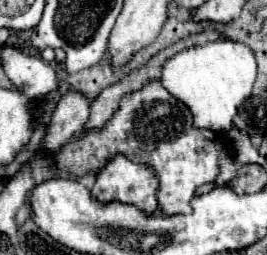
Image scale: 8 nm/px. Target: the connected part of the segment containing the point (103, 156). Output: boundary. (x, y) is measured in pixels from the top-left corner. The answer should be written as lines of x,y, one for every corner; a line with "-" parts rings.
152,81
144,89
126,95
118,113
102,129
84,131
72,137
54,157
54,163
60,171
70,173
72,177
84,177
90,173
96,175
116,153
122,153
136,163
146,163
148,157
148,165
160,177
158,205
164,213
176,215
188,213
188,201
200,185
216,181
222,151
224,141
218,133
212,129
196,129
188,107
172,97
160,81

